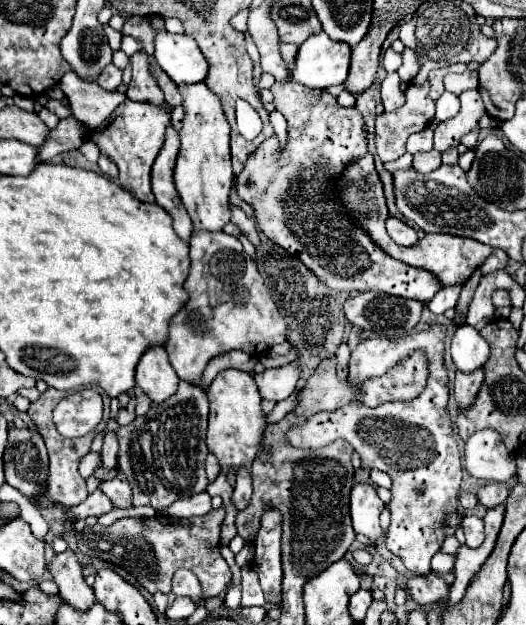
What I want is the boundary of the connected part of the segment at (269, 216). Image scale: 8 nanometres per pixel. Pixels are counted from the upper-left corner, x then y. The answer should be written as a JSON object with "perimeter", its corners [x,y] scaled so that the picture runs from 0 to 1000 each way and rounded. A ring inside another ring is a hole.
{"perimeter":[[[534,69],[534,88],[549,123],[515,139],[519,168],[546,190],[546,229],[530,242],[530,222],[504,222],[470,254],[451,283],[451,309],[485,338],[489,363],[530,395],[565,408],[622,459],[637,466],[721,466],[736,472],[819,482],[842,462],[835,446],[812,430],[781,427],[740,411],[705,389],[698,370],[679,363],[660,334],[641,322],[637,290],[660,261],[698,245],[694,197],[686,181],[648,171],[633,152],[587,142],[553,126],[565,72]]]}

